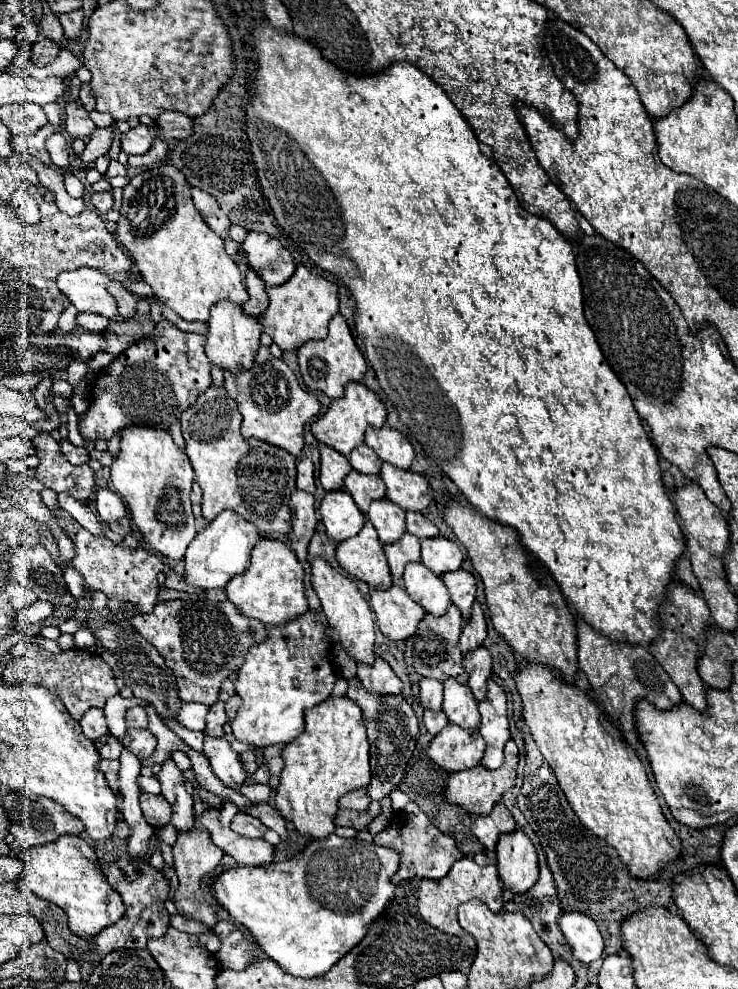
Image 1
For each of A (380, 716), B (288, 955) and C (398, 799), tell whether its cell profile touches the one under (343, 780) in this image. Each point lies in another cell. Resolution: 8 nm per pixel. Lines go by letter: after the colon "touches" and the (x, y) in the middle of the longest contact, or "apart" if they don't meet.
A: touches (366, 736)
B: touches (321, 838)
C: apart

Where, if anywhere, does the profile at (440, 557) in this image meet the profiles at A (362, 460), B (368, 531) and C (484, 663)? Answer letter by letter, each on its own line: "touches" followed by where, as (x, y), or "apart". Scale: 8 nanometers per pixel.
A: apart
B: apart
C: apart

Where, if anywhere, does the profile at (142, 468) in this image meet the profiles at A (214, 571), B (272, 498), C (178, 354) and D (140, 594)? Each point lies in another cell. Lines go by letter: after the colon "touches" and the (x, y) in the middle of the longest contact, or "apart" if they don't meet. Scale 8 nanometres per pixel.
A: touches (188, 544)
B: touches (190, 463)
C: touches (143, 425)
D: touches (153, 550)

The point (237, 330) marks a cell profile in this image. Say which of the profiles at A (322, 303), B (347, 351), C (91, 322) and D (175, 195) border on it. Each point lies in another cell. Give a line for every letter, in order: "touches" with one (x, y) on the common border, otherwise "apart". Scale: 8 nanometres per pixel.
A: touches (261, 324)
B: apart
C: apart
D: touches (220, 301)

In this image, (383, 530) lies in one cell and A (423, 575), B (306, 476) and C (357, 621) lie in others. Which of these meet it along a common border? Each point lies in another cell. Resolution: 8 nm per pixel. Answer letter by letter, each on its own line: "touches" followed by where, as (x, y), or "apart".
A: apart
B: apart
C: apart

